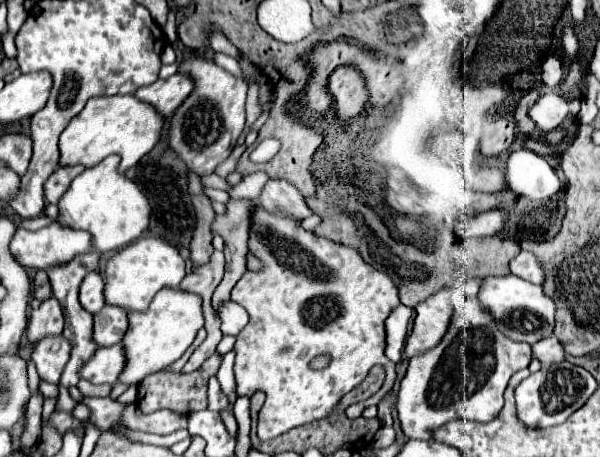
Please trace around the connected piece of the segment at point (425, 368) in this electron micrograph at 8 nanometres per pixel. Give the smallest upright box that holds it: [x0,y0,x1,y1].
[396,278,532,440]

